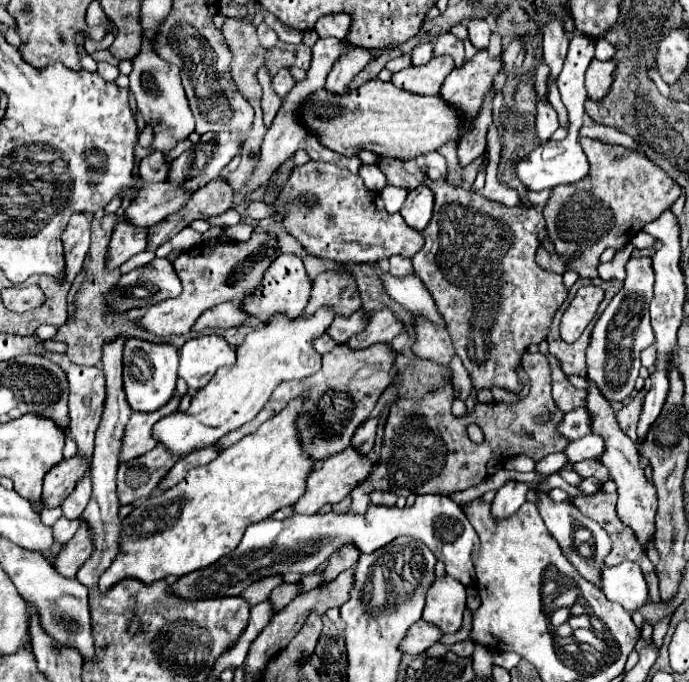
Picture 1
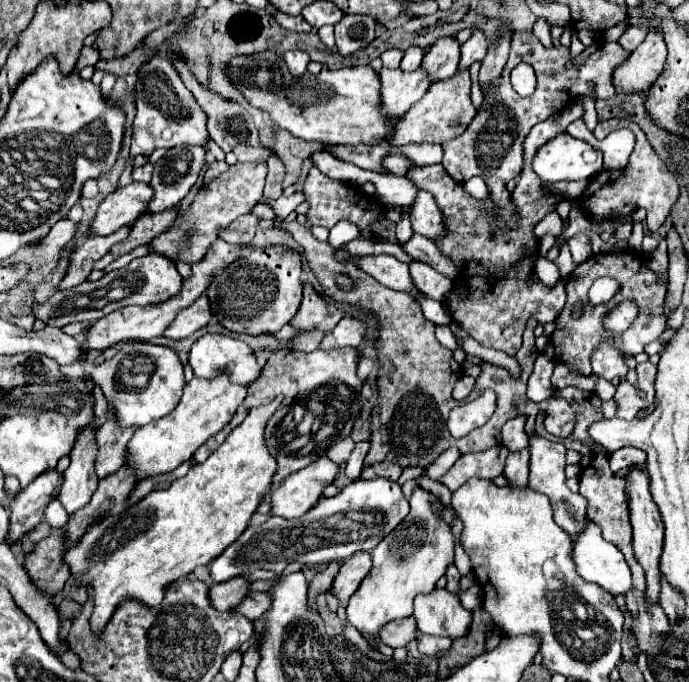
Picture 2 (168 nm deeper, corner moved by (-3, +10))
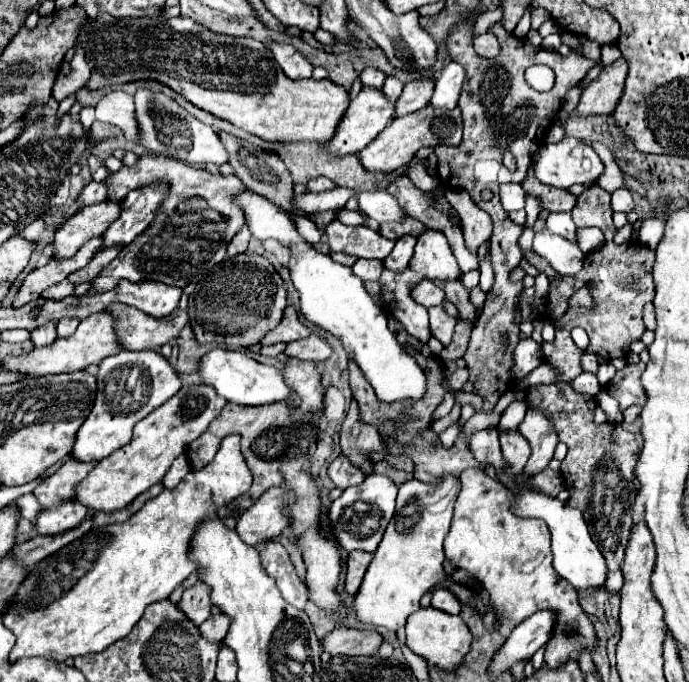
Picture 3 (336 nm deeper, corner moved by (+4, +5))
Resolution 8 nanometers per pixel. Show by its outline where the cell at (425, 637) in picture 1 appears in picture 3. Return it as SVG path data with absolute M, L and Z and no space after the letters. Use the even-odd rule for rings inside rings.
M336 626L320 640L320 646L330 656L372 656L378 652L382 636L374 630L356 630Z

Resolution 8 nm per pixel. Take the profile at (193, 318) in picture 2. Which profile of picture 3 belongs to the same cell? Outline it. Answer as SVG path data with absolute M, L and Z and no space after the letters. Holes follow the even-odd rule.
M112 302L106 312L114 318L116 340L122 350L160 350L188 324L184 310L176 310L168 318L152 318L132 306Z

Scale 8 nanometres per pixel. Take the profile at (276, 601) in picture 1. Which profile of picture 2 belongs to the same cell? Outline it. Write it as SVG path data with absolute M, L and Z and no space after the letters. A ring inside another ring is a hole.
M255 591L249 597L245 597L245 601L241 601L239 607L235 607L235 611L243 613L247 619L255 621L255 619L259 619L263 613L267 613L271 609L271 603L273 603L273 599L271 599L271 595L267 591L263 591L263 593Z

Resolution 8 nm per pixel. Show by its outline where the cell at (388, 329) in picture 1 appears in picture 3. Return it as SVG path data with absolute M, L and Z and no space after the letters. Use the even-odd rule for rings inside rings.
M310 334L304 340L288 342L284 348L284 358L296 358L296 360L308 360L308 362L322 362L330 356L330 346L320 336Z

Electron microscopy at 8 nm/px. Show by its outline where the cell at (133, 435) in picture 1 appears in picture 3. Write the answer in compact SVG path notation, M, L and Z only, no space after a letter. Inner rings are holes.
M68 458L50 478L32 490L40 502L40 508L48 510L60 506L64 500L70 500L72 486L76 486L76 482L80 482L80 478L84 478L92 466L96 466L96 462L72 462L72 458Z

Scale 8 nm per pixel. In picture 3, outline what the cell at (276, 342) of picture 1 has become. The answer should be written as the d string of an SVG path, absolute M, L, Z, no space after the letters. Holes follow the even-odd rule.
M206 384L182 386L178 394L174 394L168 402L164 402L134 426L134 436L126 446L100 460L92 468L92 472L76 486L74 500L84 504L90 512L114 512L126 508L138 494L162 480L174 458L178 458L188 448L188 444L208 428L224 404L226 400Z

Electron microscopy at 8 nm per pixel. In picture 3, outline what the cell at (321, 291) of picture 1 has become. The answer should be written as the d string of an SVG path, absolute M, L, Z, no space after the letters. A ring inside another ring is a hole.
M288 306L284 310L284 316L282 316L282 322L272 330L268 332L260 344L262 346L268 346L268 344L276 344L276 342L292 342L292 340L300 340L300 338L306 338L310 334L310 328L306 328L300 320L298 320L298 312L294 306Z

